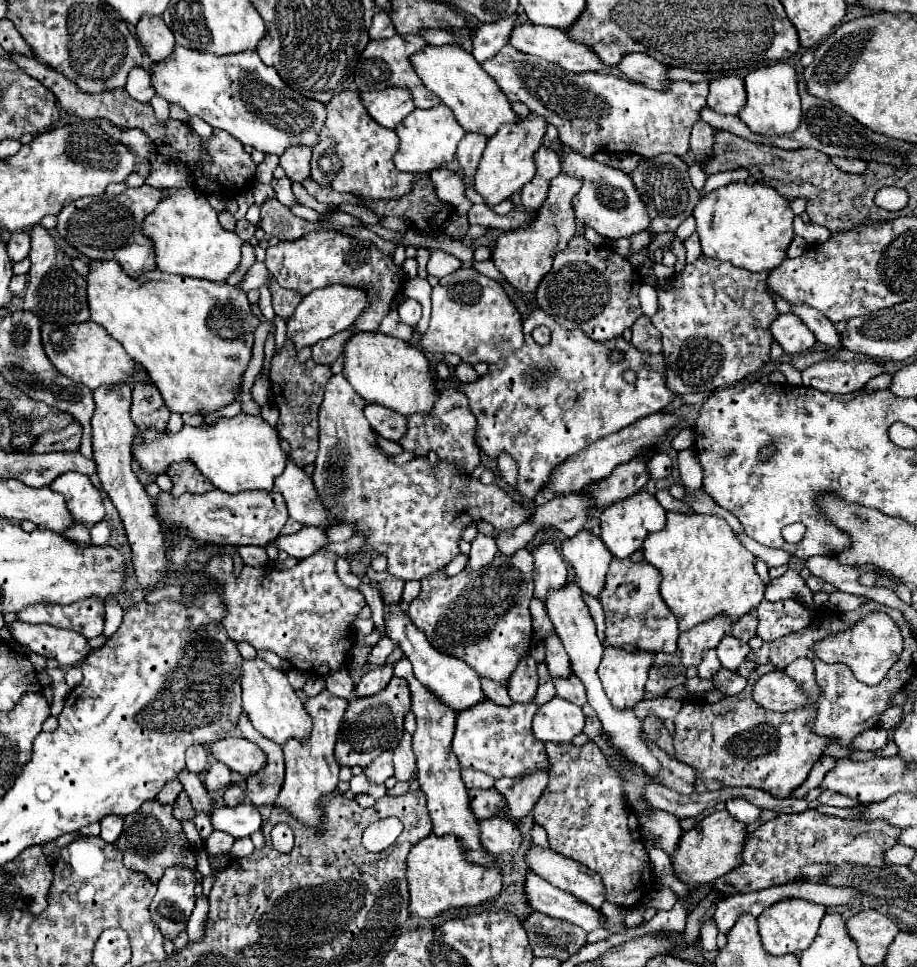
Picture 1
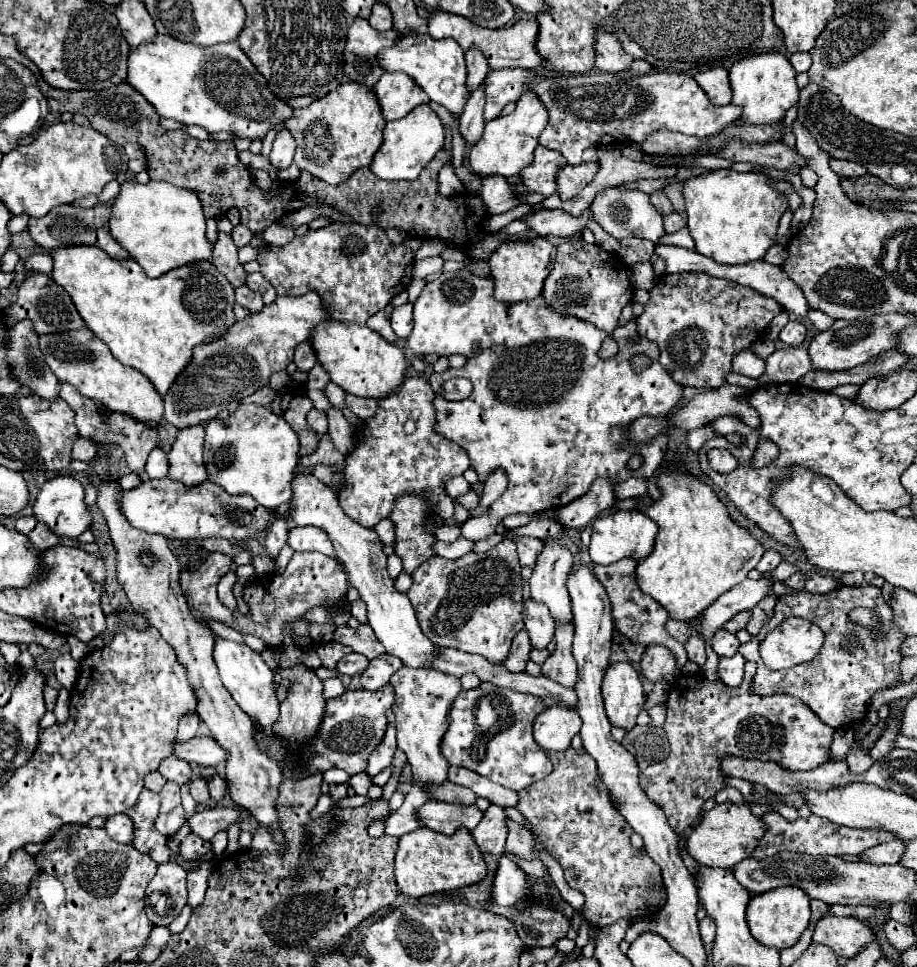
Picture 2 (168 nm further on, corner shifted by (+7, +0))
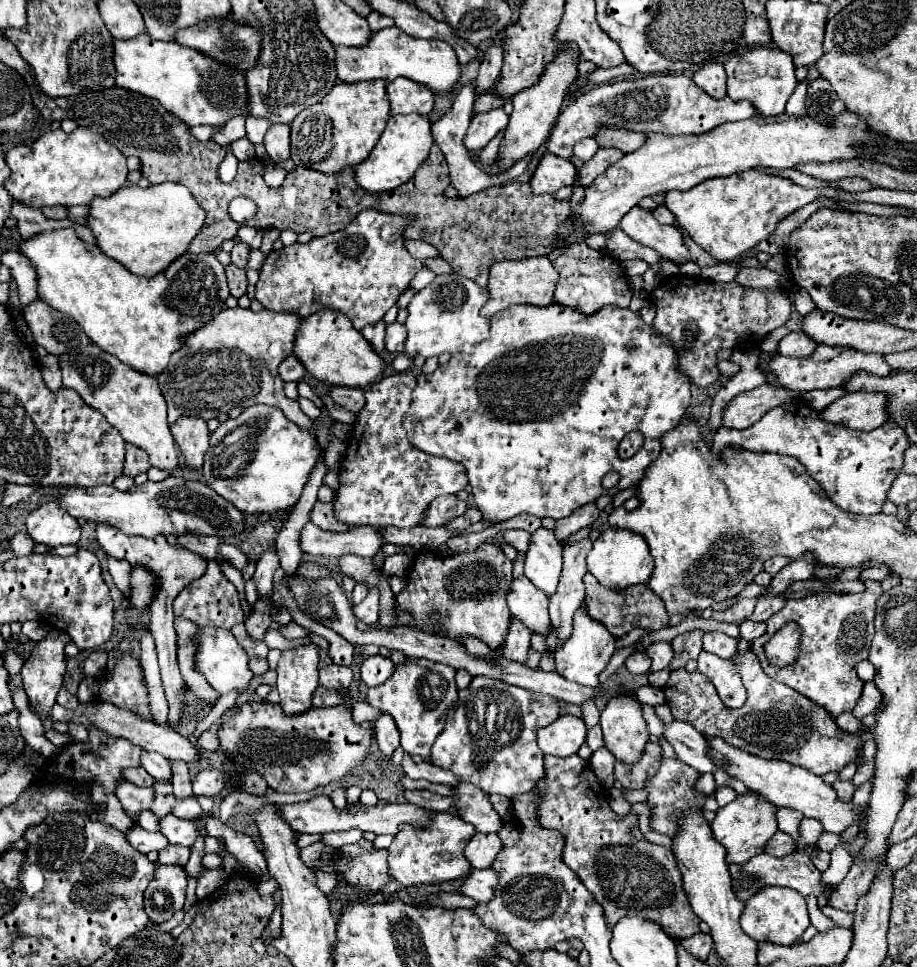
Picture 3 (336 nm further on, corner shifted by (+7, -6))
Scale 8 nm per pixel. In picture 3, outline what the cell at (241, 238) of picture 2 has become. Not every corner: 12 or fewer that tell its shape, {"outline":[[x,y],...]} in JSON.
{"outline":[[237,243],[231,251],[235,267],[245,269],[249,247]]}

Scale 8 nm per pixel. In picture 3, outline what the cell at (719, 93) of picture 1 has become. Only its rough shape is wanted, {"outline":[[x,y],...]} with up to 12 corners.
{"outline":[[721,63],[703,65],[693,75],[697,87],[721,99],[725,69]]}

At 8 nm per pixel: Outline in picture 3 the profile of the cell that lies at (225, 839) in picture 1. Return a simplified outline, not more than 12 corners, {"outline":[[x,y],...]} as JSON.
{"outline":[[167,845],[159,851],[159,865],[185,865],[187,847]]}

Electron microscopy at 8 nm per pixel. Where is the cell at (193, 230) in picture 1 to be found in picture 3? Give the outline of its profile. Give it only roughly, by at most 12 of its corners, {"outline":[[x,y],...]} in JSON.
{"outline":[[179,183],[89,203],[103,255],[149,277],[187,251],[205,211]]}

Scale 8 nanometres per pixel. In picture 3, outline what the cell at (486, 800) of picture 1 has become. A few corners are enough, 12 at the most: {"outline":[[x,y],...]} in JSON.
{"outline":[[405,791],[407,803],[431,809],[449,811],[449,797],[429,791]]}

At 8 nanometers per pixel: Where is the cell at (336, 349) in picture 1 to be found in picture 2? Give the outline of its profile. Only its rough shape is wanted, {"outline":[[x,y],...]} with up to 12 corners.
{"outline":[[311,341],[295,349],[299,371],[311,371],[317,355]]}

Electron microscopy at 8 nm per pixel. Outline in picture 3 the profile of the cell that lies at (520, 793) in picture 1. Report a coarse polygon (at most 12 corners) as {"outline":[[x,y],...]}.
{"outline":[[475,833],[465,847],[473,869],[489,869],[501,851],[497,835]]}

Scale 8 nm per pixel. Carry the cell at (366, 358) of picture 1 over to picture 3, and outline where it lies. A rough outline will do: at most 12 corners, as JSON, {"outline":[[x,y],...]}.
{"outline":[[343,313],[301,321],[293,355],[327,385],[367,387],[385,363]]}

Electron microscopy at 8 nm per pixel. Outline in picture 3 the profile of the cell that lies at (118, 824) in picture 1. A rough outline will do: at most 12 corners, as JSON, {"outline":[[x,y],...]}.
{"outline":[[139,825],[131,829],[127,841],[141,853],[167,847],[167,839],[149,833]]}

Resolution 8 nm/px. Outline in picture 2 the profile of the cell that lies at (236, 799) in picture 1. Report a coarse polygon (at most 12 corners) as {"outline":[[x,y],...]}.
{"outline":[[211,777],[211,797],[225,799],[227,783],[221,777]]}

